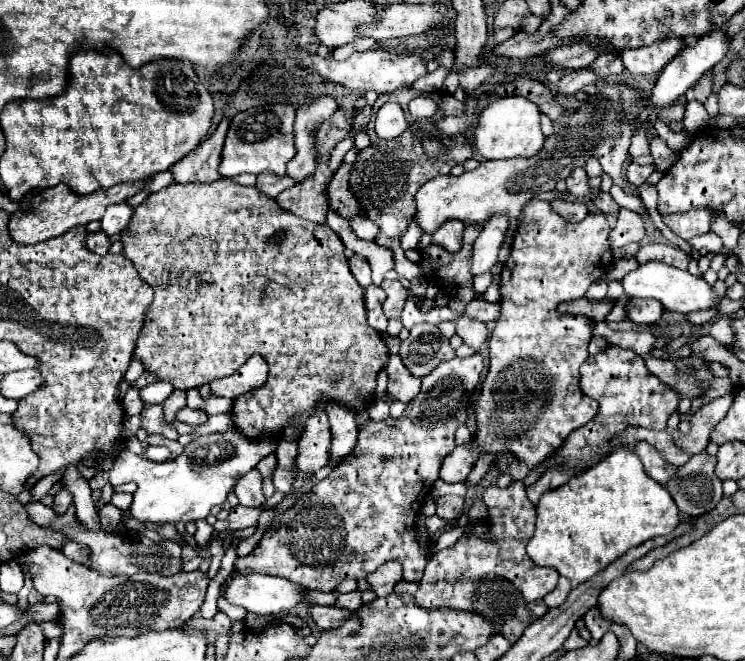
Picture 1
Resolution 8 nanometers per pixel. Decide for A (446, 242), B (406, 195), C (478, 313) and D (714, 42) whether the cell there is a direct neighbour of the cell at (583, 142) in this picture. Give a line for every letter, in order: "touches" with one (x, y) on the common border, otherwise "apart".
A: touches (450, 220)
B: touches (420, 187)
C: apart
D: touches (651, 106)

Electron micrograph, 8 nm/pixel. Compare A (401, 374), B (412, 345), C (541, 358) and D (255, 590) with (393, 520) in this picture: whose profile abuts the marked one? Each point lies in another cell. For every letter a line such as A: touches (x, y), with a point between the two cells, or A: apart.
A: touches (418, 392)
B: touches (437, 365)
C: touches (442, 462)
D: touches (274, 575)

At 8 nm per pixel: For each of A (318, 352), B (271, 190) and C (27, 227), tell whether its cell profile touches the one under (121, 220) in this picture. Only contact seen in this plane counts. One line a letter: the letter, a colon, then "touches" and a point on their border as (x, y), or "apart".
A: touches (129, 221)
B: apart
C: touches (110, 206)

